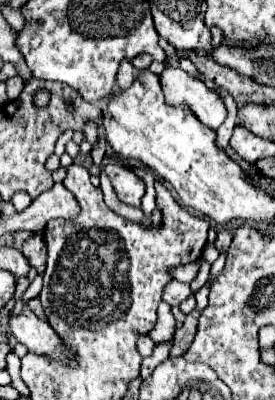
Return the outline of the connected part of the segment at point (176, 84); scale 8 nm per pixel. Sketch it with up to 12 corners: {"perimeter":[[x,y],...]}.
{"perimeter":[[166,38],[158,76],[166,102],[188,106],[216,130],[228,116],[224,98],[180,68]]}

